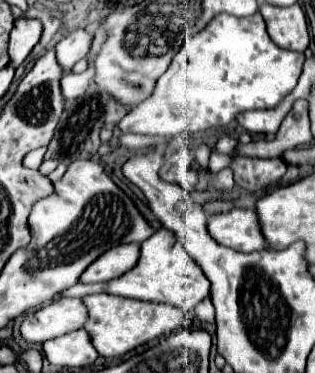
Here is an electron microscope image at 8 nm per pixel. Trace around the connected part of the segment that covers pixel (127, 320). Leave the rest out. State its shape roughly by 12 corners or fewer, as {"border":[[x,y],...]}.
{"border":[[88,294],[100,356],[124,356],[190,326],[170,304]]}

